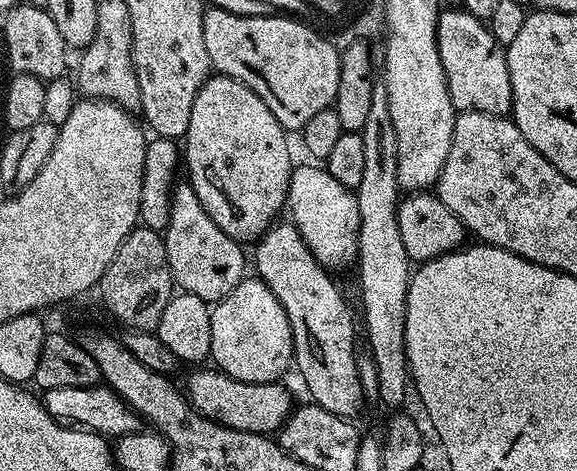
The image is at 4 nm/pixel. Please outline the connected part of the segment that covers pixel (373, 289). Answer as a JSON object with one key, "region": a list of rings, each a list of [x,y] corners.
{"region":[[[375,83],[372,105],[360,133],[364,140],[364,176],[356,188],[360,216],[356,257],[358,294],[362,297],[362,318],[366,321],[366,342],[370,345],[368,354],[374,359],[379,376],[379,396],[383,403],[398,406],[405,400],[410,382],[404,320],[412,263],[408,252],[404,252],[404,240],[400,240],[396,128],[388,112],[387,92],[383,83]]]}

